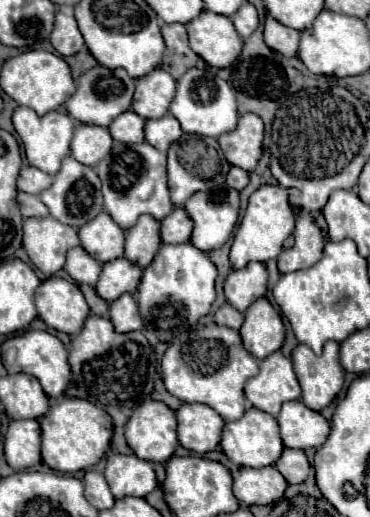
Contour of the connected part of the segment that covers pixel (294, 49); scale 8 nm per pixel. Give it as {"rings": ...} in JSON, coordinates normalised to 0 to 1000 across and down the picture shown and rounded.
{"rings":[[[724,33],[714,48],[714,79],[735,99],[762,103],[768,110],[800,110],[805,103],[805,79],[811,79],[811,60],[768,52],[746,37]]]}

